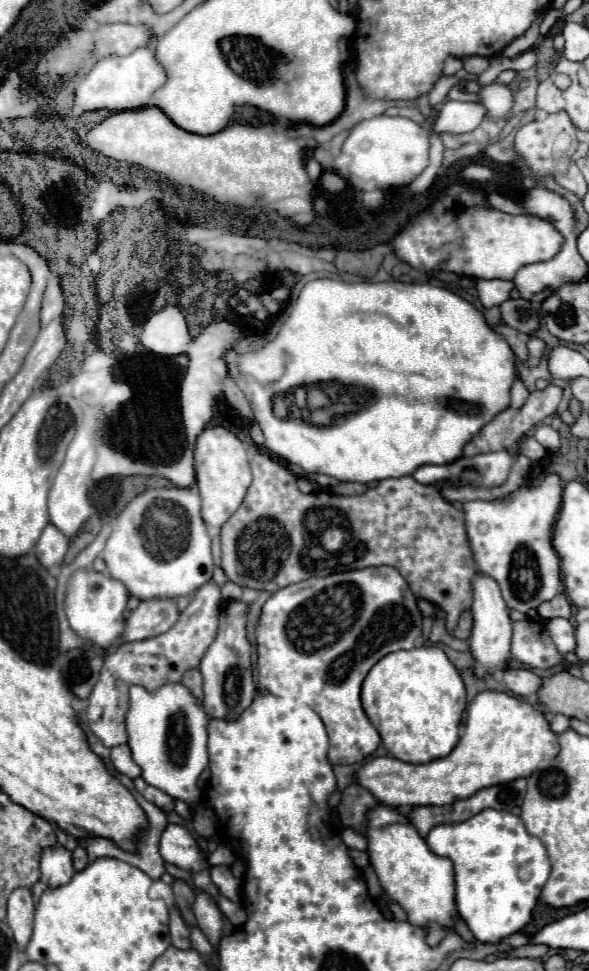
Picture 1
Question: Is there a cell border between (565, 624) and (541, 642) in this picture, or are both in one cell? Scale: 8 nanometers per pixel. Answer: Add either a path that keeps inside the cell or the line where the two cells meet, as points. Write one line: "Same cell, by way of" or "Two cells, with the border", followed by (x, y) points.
Two cells, with the border (543, 622), (557, 651), (564, 656)

